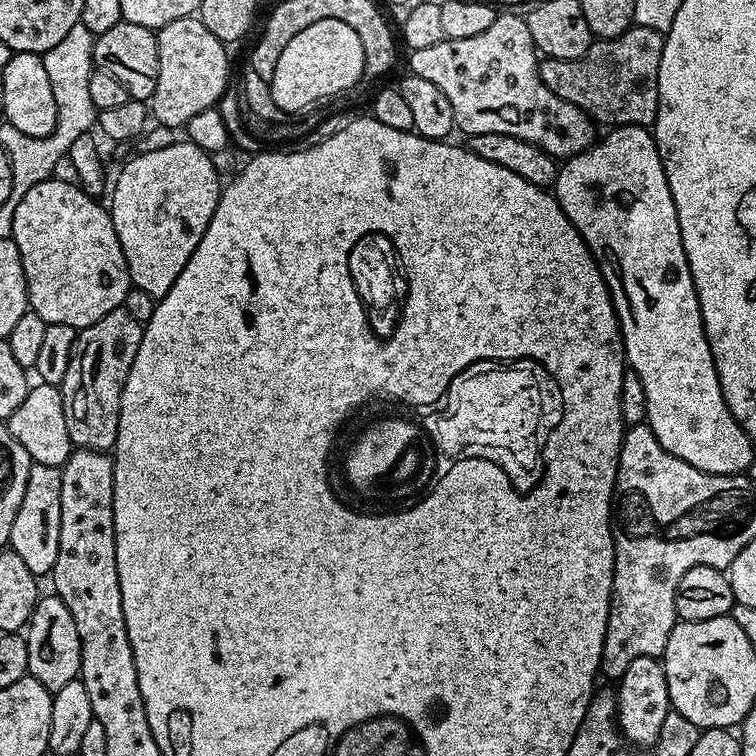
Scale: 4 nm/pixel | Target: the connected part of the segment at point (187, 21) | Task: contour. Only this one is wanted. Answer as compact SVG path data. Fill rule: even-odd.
M199 15L183 16L156 32L158 46L158 86L150 101L156 124L183 129L202 110L215 108L228 88L228 52L224 41L214 38Z

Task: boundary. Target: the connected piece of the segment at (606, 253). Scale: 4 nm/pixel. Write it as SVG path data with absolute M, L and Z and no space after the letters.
M622 124L613 127L609 132L612 132L609 136L601 135L593 143L592 147L578 153L577 156L567 157L559 165L554 185L556 201L562 206L566 218L570 218L570 222L576 227L578 234L582 234L586 246L591 250L592 256L596 259L597 269L606 282L608 292L612 296L612 305L616 307L616 321L620 323L620 336L624 340L624 358L630 371L638 374L638 378L642 382L642 390L646 390L646 423L652 429L652 433L658 438L660 445L670 454L682 458L682 462L686 462L703 472L722 474L723 476L747 473L749 466L754 463L754 456L752 456L754 441L742 430L742 426L734 418L734 414L730 414L730 410L724 401L720 379L712 361L712 351L704 333L704 323L700 313L698 294L694 286L694 278L690 274L686 250L682 246L678 214L674 210L674 198L670 194L670 186L666 182L666 174L662 166L662 158L658 154L656 137L647 127L638 124Z

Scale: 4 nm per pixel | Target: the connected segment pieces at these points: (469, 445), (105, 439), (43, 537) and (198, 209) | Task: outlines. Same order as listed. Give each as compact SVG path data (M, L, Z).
M540 356L468 360L436 397L414 402L410 408L412 412L432 415L422 428L425 433L440 432L440 456L444 462L479 458L484 464L496 464L508 476L508 484L513 485L516 472L524 472L528 460L532 460L532 432L544 432L544 428L552 432L552 424L568 416L564 388L560 388L556 372Z
M123 306L110 310L110 314L98 318L98 322L89 328L77 331L70 366L62 385L66 430L70 430L70 438L76 448L89 448L95 452L115 449L122 390L130 374L130 366L134 366L143 333L143 327L130 318Z
M33 464L30 478L26 480L26 494L22 494L22 506L14 518L14 530L10 530L10 548L26 562L26 567L38 578L51 573L58 562L58 538L62 534L62 474L54 466Z
M177 142L163 150L141 151L139 155L126 161L124 169L117 174L110 211L122 254L128 263L129 281L138 290L146 290L146 294L159 298L170 290L170 286L174 286L178 274L182 274L186 262L190 262L198 242L202 242L202 234L206 234L210 218L216 216L222 177L216 173L211 155L191 142Z

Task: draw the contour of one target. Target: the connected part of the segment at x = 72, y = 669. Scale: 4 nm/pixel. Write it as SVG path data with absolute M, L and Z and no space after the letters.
M55 594L41 595L37 599L32 618L26 625L28 641L28 675L34 677L51 693L62 690L66 682L77 679L80 675L80 639L78 626L70 610L66 610L66 602Z

